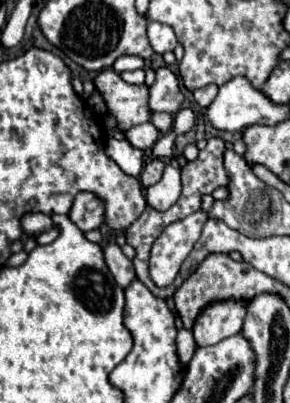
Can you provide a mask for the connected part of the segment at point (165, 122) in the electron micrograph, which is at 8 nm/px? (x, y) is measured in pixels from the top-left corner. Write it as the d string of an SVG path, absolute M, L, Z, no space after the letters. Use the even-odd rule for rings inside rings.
M154 113L152 123L160 133L168 133L172 129L172 115L170 113Z

